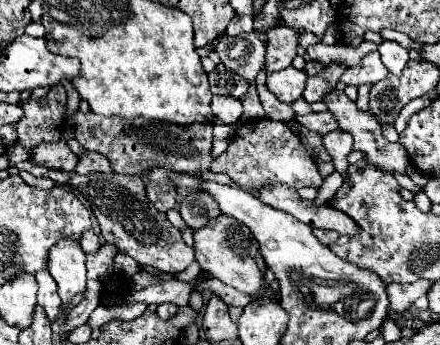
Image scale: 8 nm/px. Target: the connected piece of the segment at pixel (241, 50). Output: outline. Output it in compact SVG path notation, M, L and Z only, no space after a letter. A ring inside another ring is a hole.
M257 30L243 32L239 36L223 36L215 46L221 62L247 82L255 82L255 76L263 68L265 50L267 44L259 38Z

